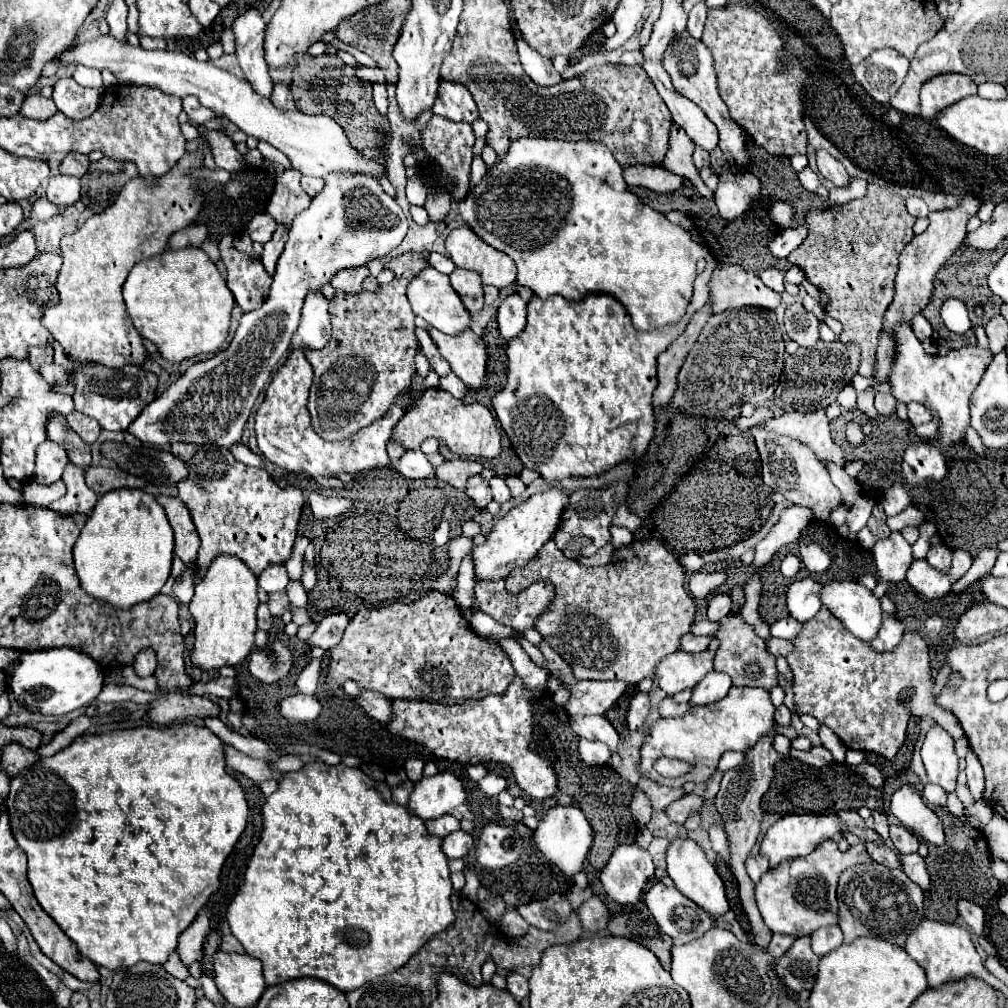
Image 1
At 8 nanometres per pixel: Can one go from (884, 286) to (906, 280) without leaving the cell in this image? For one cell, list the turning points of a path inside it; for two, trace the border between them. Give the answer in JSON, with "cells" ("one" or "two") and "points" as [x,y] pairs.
{"cells":"two","points":[[876,366],[879,334],[883,327],[885,314],[894,300],[895,280],[899,271],[899,256],[905,249],[905,246],[911,242],[914,235]]}

